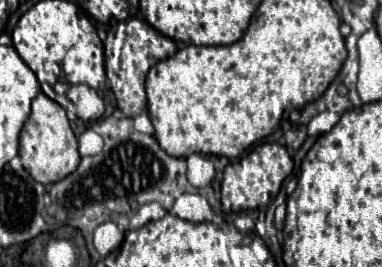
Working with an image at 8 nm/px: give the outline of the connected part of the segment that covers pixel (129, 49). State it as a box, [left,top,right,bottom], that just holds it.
[103,18,177,118]

